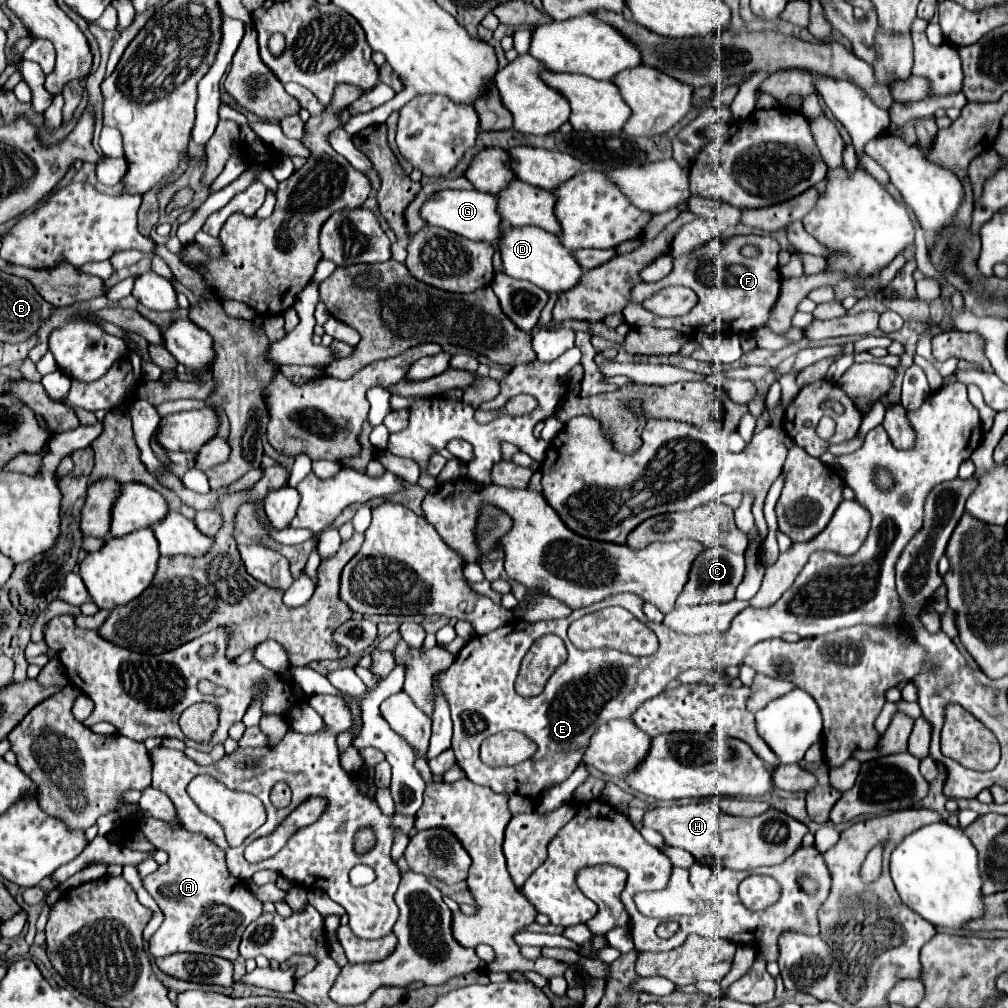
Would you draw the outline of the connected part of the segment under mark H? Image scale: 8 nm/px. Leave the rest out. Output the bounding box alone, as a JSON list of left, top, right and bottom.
[645,802,807,870]

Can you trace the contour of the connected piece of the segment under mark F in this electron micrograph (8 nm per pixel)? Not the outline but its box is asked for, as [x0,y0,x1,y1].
[623,236,781,336]

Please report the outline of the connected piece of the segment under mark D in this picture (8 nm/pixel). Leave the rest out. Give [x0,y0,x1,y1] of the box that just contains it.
[499,228,583,294]

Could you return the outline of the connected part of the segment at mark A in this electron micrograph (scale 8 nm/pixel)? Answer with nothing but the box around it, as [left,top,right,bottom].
[139,816,263,960]

